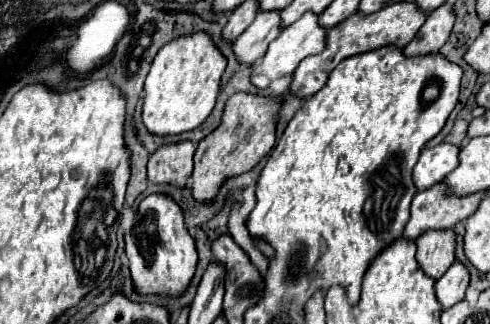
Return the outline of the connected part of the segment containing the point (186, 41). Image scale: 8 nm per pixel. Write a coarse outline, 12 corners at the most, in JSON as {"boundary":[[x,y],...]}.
{"boundary":[[205,33],[167,43],[145,79],[143,125],[197,129],[225,57]]}

